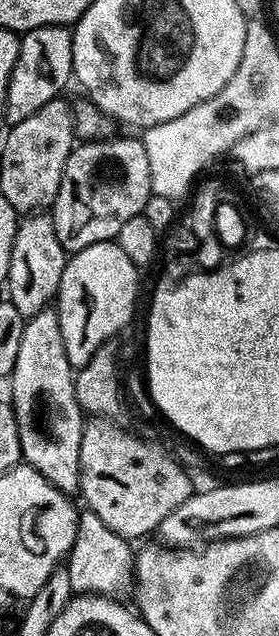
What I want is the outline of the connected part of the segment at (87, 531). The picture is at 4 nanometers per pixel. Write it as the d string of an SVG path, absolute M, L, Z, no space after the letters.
M84 509L75 523L75 542L65 559L69 572L69 584L76 595L98 594L105 598L122 599L122 594L130 595L135 580L135 554L132 543L121 537L101 516Z

